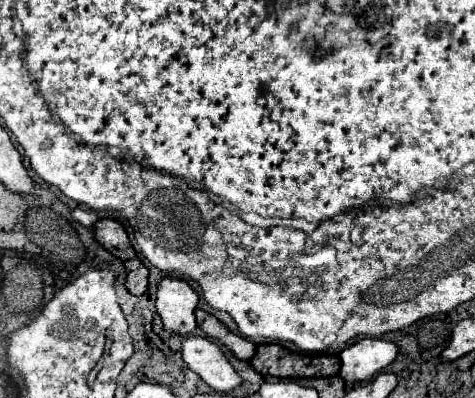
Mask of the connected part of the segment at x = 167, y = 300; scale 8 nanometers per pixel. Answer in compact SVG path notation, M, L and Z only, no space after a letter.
M163 279L157 289L157 313L167 331L191 335L197 327L195 309L199 295L183 279Z

